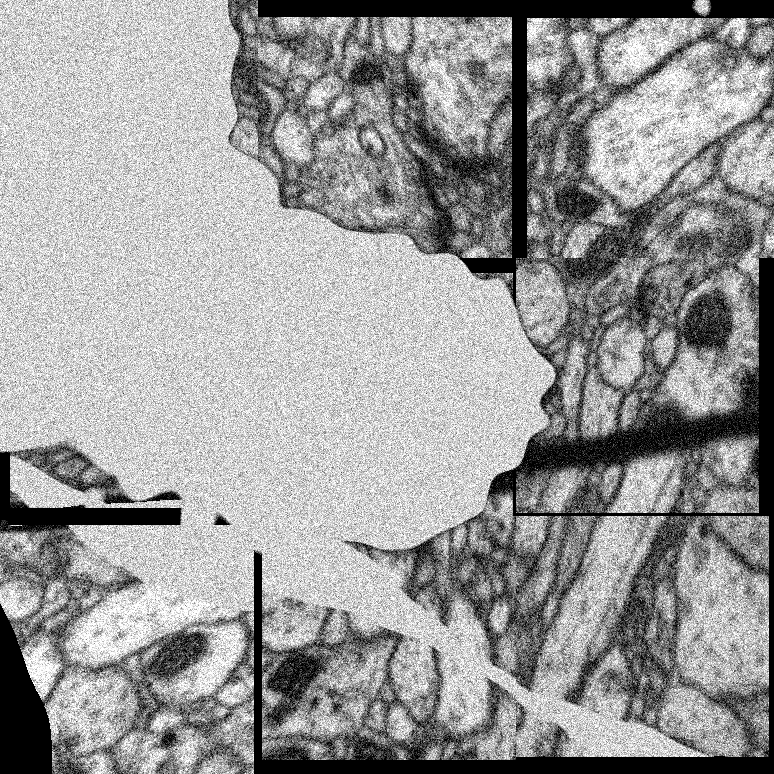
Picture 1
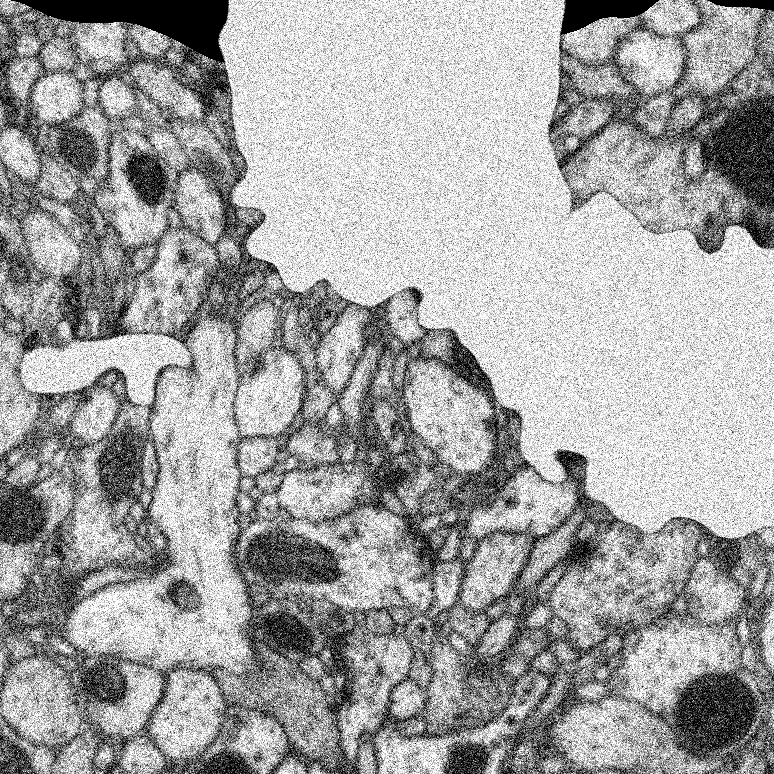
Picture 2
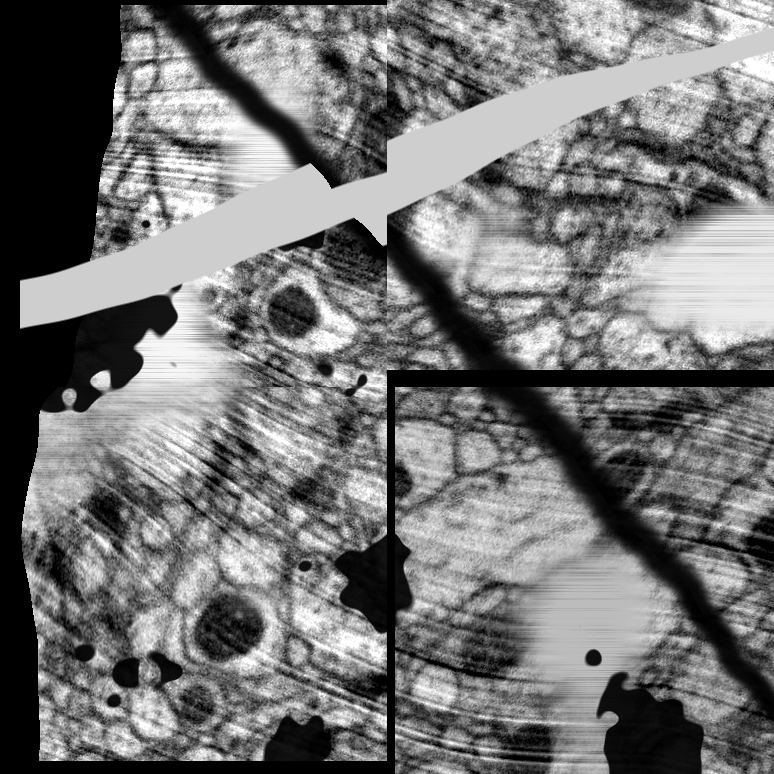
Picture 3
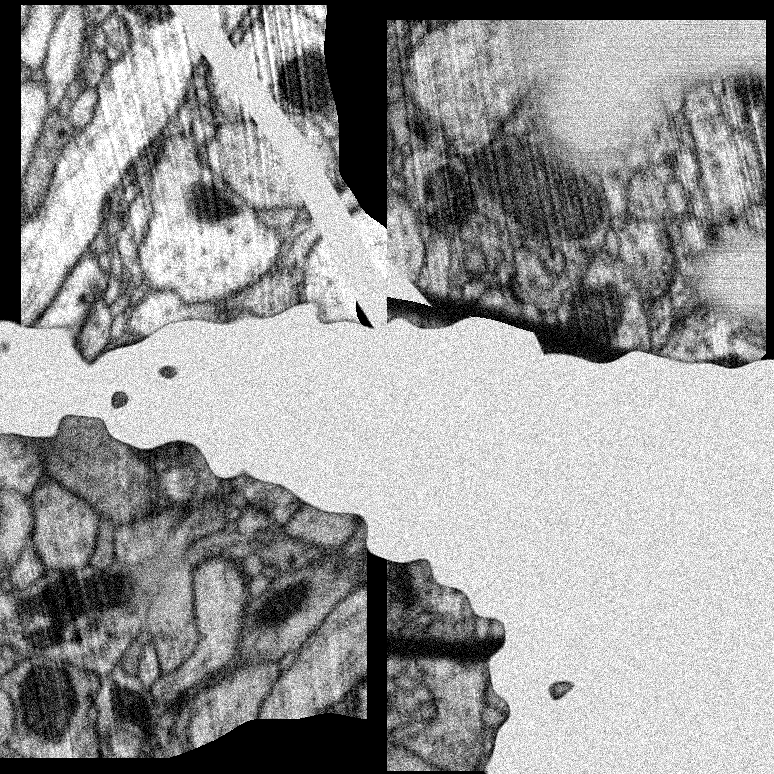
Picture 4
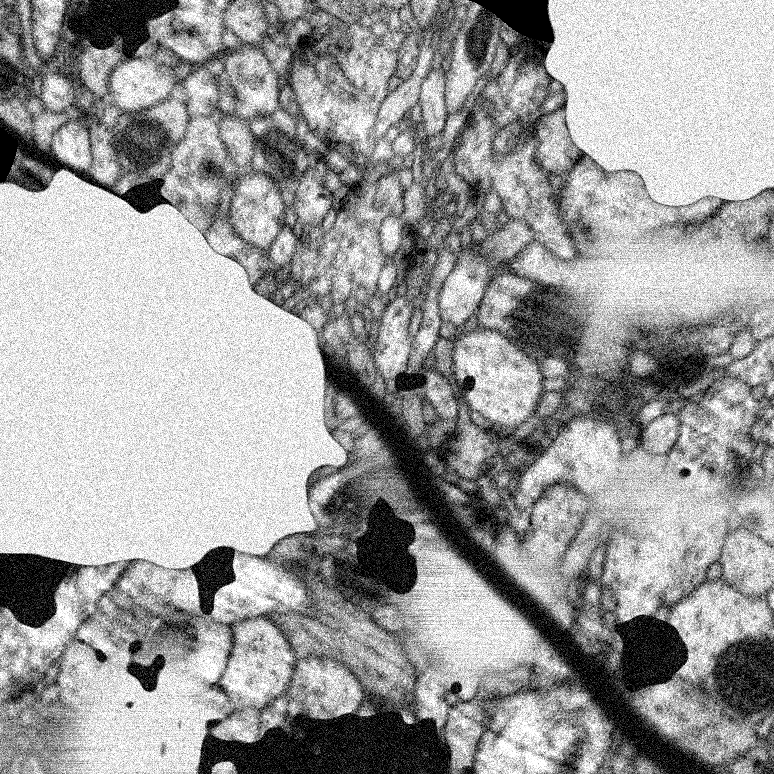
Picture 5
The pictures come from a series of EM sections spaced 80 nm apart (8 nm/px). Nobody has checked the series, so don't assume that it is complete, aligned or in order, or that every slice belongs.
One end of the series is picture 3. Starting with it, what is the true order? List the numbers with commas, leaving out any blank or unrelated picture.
3, 2, 5, 1, 4

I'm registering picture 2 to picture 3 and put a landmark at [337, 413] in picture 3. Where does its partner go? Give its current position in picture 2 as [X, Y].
[322, 307]

